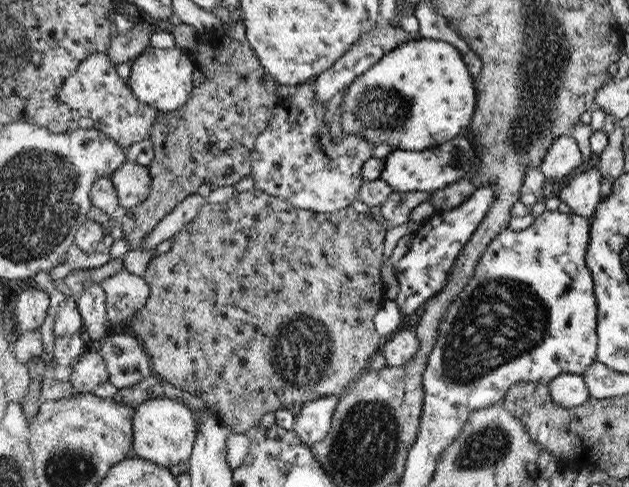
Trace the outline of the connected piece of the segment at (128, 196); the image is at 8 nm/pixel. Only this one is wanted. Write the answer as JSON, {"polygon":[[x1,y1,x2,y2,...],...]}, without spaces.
{"polygon":[[128,161,113,175,115,187,124,210,134,209,149,198,154,186,154,177,150,166]]}

